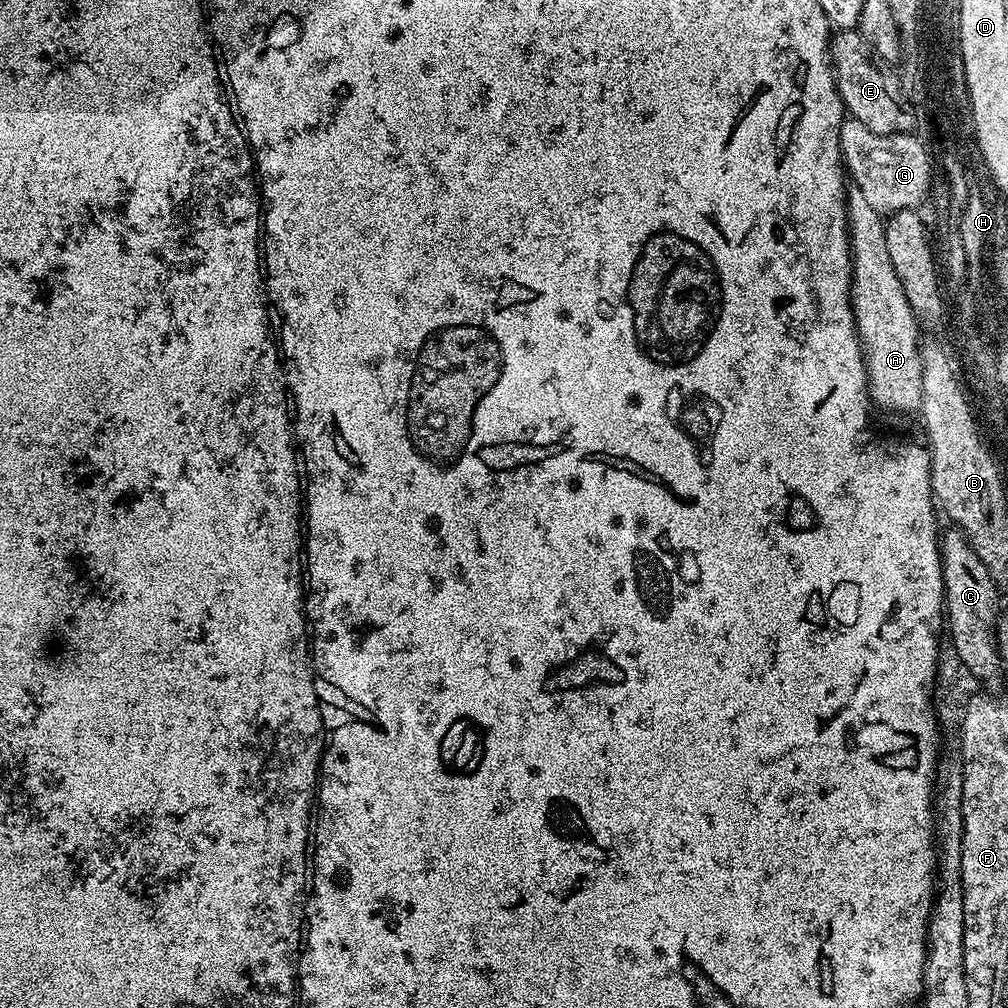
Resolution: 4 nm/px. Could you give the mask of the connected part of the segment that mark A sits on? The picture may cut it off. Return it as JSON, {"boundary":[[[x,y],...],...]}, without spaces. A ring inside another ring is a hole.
{"boundary":[[[854,186],[846,192],[848,206],[848,235],[852,242],[852,313],[856,319],[856,334],[864,353],[864,366],[867,369],[867,392],[871,403],[888,412],[912,412],[920,407],[920,383],[922,382],[923,362],[921,360],[922,341],[916,329],[918,317],[912,311],[906,298],[906,290],[890,262],[886,251],[885,217],[875,212],[862,198],[862,190]]]}

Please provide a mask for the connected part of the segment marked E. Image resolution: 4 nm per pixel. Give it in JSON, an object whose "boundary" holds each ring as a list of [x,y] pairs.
{"boundary":[[[837,31],[831,37],[830,51],[834,61],[836,89],[840,101],[844,103],[844,111],[851,119],[862,122],[866,130],[883,136],[895,132],[911,133],[915,129],[912,127],[918,122],[918,116],[913,105],[908,105],[908,96],[896,77],[897,69],[891,63],[881,60],[875,48],[860,37],[859,31]]]}

